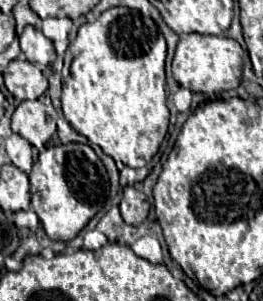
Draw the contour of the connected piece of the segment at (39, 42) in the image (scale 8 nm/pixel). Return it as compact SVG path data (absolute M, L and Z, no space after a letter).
M25 26L23 34L19 36L19 44L25 58L37 66L47 66L57 58L53 42L45 38L43 32L35 30L33 26Z

